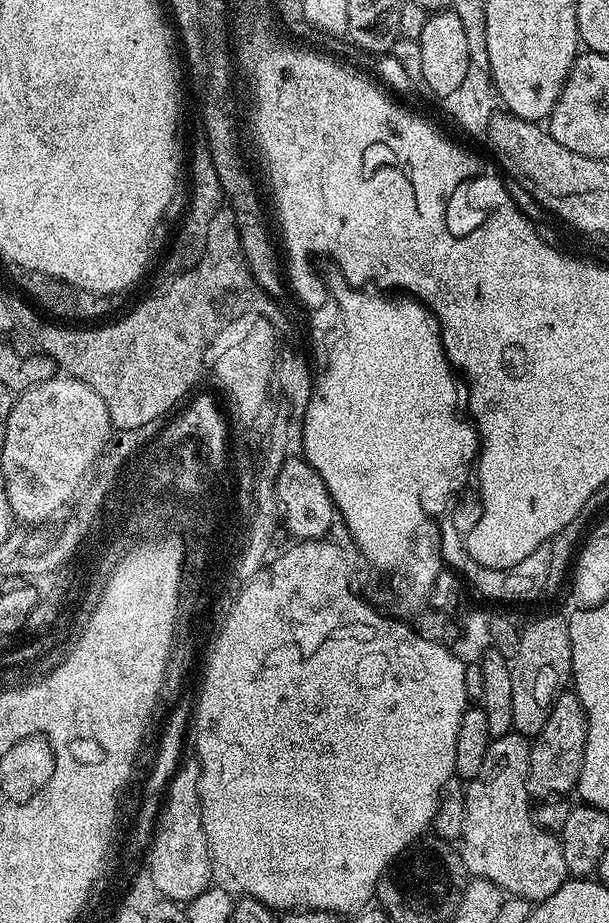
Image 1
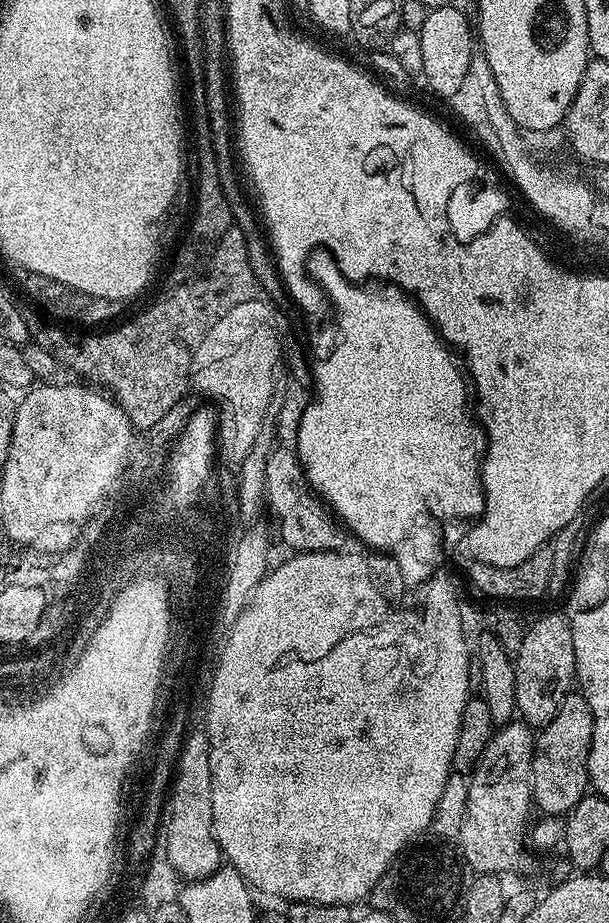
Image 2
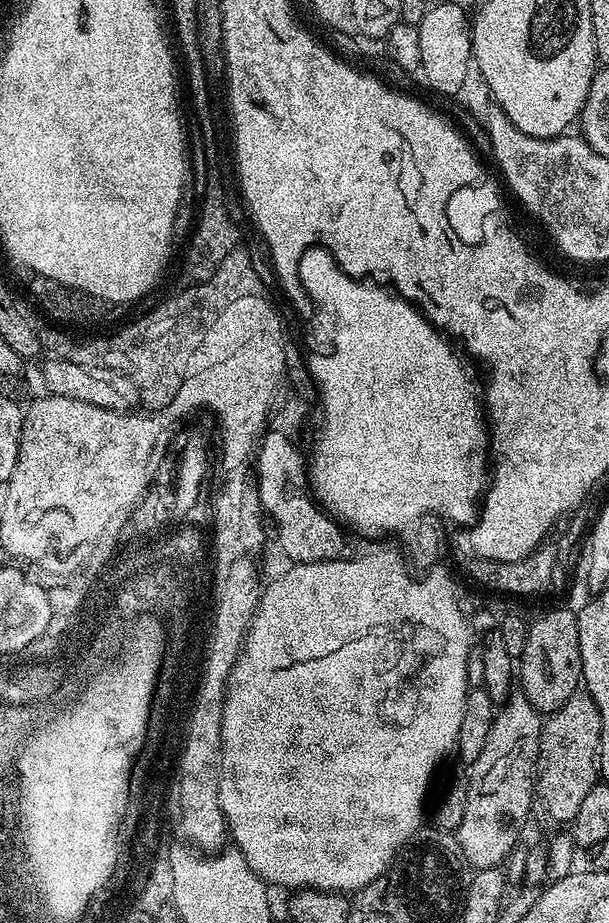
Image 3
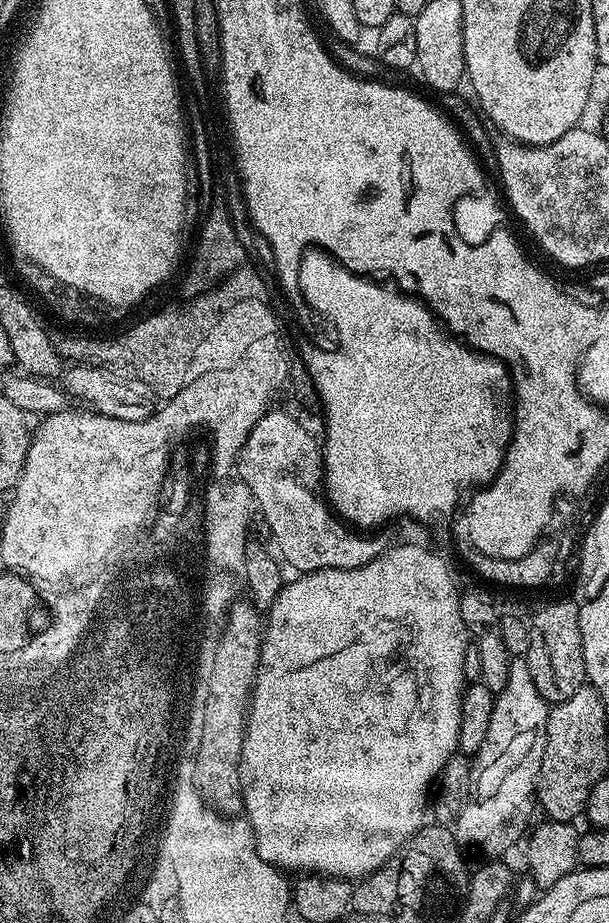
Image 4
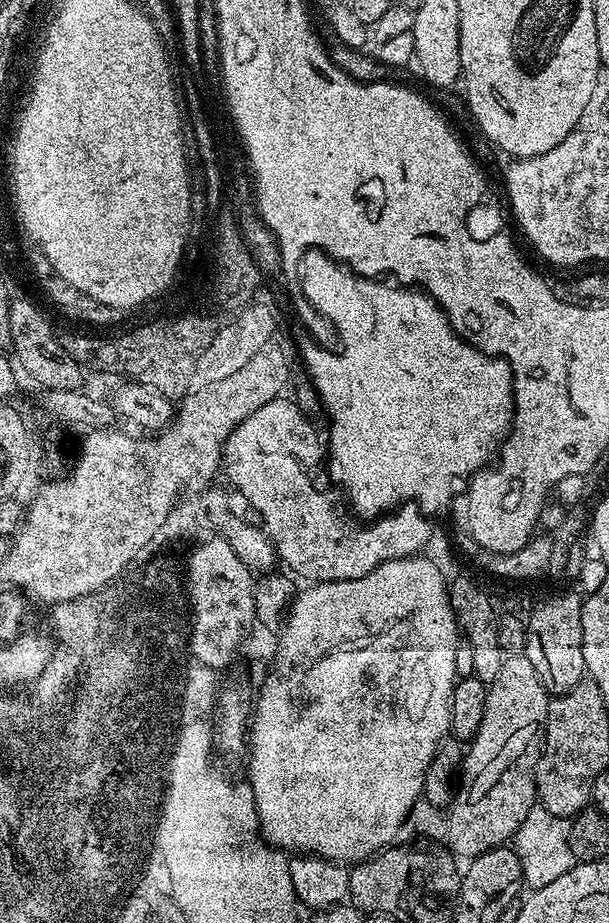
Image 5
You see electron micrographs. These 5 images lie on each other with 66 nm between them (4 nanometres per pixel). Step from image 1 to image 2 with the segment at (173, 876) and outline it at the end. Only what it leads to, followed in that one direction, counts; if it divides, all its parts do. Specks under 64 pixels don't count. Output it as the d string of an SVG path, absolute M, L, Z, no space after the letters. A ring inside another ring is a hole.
M196 730L191 734L193 736L188 736L179 749L166 799L168 851L171 857L168 863L185 881L204 880L222 867L222 853L212 833L212 771L208 734L204 730Z

